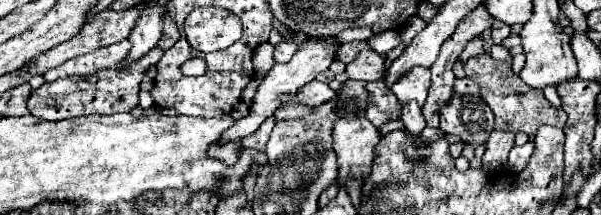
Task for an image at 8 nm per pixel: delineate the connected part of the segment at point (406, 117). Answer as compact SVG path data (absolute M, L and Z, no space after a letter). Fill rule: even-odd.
M417 103L403 105L403 109L401 109L401 121L405 123L405 129L409 129L413 133L421 133L427 127L425 117L421 113L421 107Z

